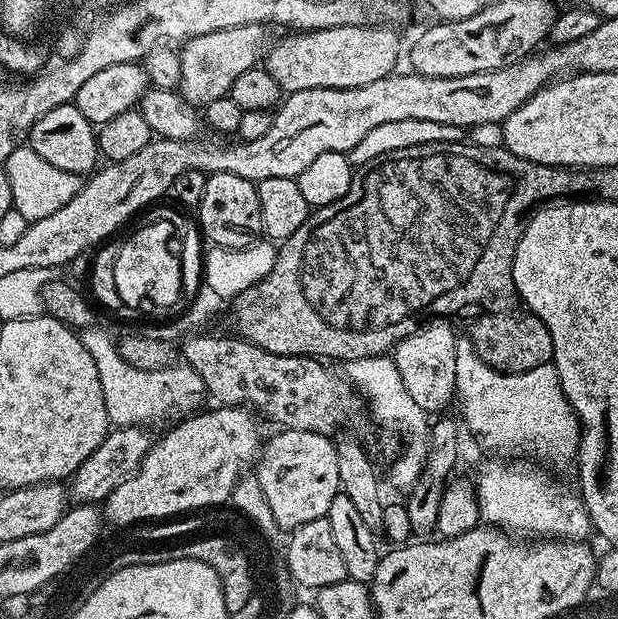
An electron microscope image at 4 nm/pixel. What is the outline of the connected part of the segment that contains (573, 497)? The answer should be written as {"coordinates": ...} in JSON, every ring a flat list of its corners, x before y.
{"coordinates":[[487,463,479,471,479,479,477,478,477,490,479,492,479,514,482,522,487,525,494,525,500,529,506,529,511,533,519,533,515,531,524,531,527,537,546,537,548,539,570,539,572,541,583,541,588,538,587,534,592,534,593,528,591,518,587,512,587,507,583,504,583,497,578,490,566,487,563,483,558,483,553,476,547,471,542,471,539,467,534,467,531,463]]}

